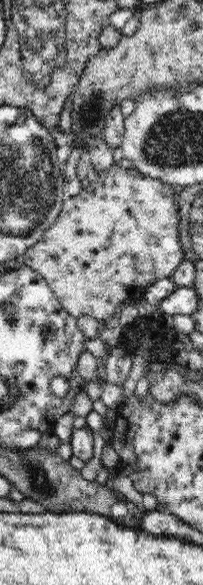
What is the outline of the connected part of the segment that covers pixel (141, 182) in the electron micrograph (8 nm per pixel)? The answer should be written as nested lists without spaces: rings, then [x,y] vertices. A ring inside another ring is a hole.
[[[114,163],[110,168],[98,173],[97,181],[90,183],[87,187],[83,187],[77,195],[69,197],[63,202],[62,209],[57,219],[49,229],[43,232],[41,239],[38,239],[39,241],[37,241],[35,245],[25,251],[21,260],[25,265],[29,266],[46,279],[55,297],[58,297],[64,309],[71,315],[75,317],[90,315],[99,320],[99,329],[97,330],[99,332],[97,333],[97,337],[99,337],[105,320],[116,313],[119,303],[123,303],[125,299],[135,299],[135,297],[139,297],[139,295],[143,294],[144,290],[149,287],[151,283],[155,283],[157,279],[171,277],[173,271],[185,260],[185,254],[183,254],[181,241],[179,240],[179,210],[177,210],[177,200],[175,200],[177,190],[178,188],[171,184],[146,176],[135,167],[125,168]]]

